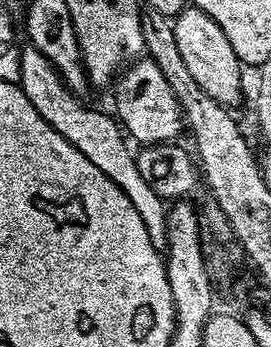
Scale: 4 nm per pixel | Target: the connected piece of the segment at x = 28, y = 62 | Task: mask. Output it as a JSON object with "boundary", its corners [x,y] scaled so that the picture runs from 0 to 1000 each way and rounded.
{"boundary":[[[100,130],[70,153],[70,251],[107,280],[107,303],[151,326],[162,349],[188,363],[199,378],[225,383],[255,418],[269,418],[402,522],[417,522],[491,579],[491,602],[520,622],[520,637],[535,648],[535,663],[550,669],[550,695],[565,695],[572,715],[587,726],[613,726],[616,718],[616,602],[620,588],[565,545],[550,545],[550,530],[535,510],[520,510],[520,493],[498,473],[498,447],[491,435],[469,427],[476,415],[472,392],[461,386],[450,363],[432,352],[421,329],[391,331],[380,320],[362,320],[351,308],[332,308],[295,277],[284,277],[244,248],[210,199],[118,130]]]}

